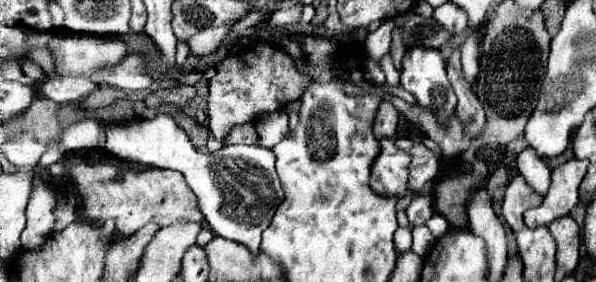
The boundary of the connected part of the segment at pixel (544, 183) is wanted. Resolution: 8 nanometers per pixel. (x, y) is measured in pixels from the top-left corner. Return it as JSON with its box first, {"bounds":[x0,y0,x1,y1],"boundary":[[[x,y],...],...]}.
{"bounds":[516,147,550,195],"boundary":[[[532,147],[524,149],[518,155],[516,165],[518,165],[520,175],[526,179],[526,183],[540,195],[546,195],[546,191],[550,187],[550,169],[548,169],[546,161],[540,159]]]}

